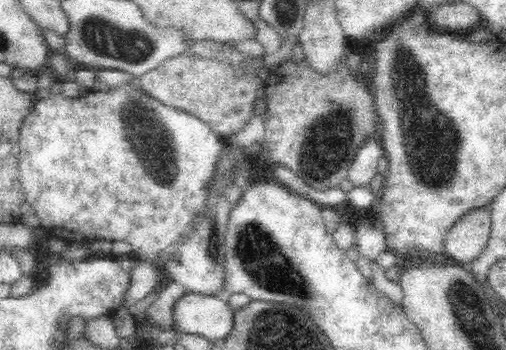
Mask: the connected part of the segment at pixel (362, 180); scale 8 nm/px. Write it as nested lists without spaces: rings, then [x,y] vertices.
[[[371,140],[355,158],[348,180],[355,188],[370,188],[371,182],[377,176],[377,164],[384,155],[380,141]]]

